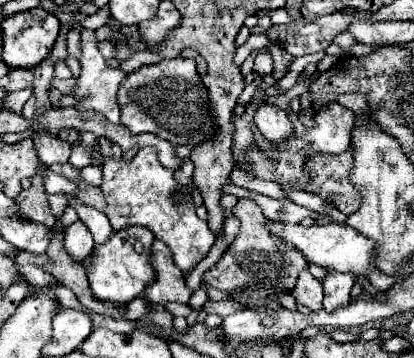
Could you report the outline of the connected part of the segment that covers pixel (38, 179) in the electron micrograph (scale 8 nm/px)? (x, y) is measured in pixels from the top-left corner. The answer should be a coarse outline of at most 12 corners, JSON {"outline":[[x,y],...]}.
{"outline":[[41,172],[31,176],[31,186],[17,196],[29,220],[49,228],[51,214]]}

